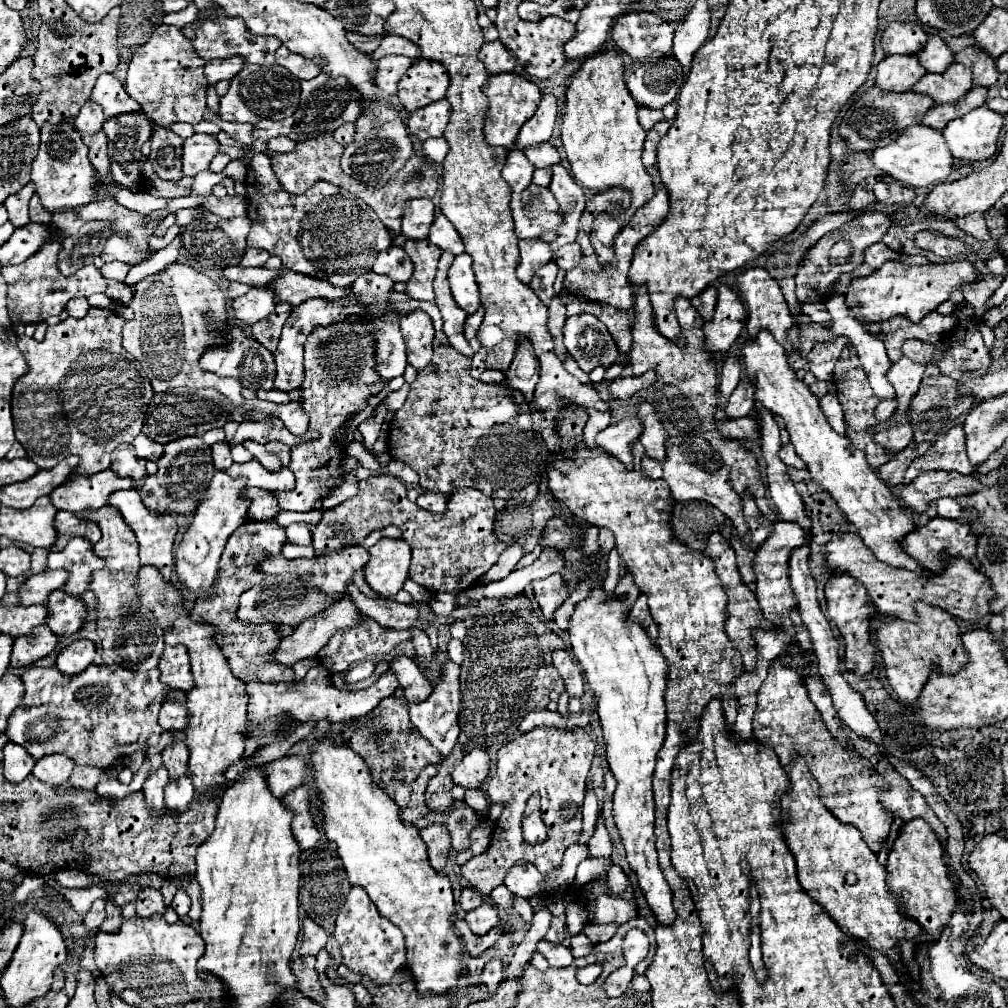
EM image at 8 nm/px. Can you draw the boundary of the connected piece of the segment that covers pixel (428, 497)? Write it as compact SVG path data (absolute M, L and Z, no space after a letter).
M424 492L424 494L418 496L416 504L418 504L420 508L424 508L424 510L430 510L430 512L440 514L440 512L444 512L444 508L446 508L446 496L440 494L440 492Z

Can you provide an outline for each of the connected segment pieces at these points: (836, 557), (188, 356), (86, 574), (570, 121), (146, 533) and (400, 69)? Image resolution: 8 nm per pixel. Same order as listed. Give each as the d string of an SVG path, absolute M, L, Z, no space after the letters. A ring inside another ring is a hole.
M848 532L836 536L832 542L826 544L826 564L834 572L846 572L860 580L874 606L884 614L884 616L896 616L902 620L916 622L916 602L926 602L932 606L938 606L946 610L950 616L960 618L964 622L978 622L986 614L990 614L990 600L996 596L992 590L992 582L978 572L968 560L958 560L958 558L948 558L946 560L946 570L942 574L932 574L928 578L920 578L910 570L902 568L890 568L880 560L874 560L874 554L868 552L868 548L862 544L860 536Z
M170 264L164 272L152 276L152 280L142 280L136 286L134 300L130 308L134 310L134 318L126 322L122 332L122 346L130 352L146 370L154 392L168 392L178 386L186 388L214 388L228 396L234 404L256 408L264 414L274 412L284 426L294 434L302 436L308 430L306 412L298 402L288 404L256 404L256 400L248 402L240 396L242 386L234 378L220 378L202 368L198 368L198 360L202 352L212 346L226 346L226 302L220 286L210 280L206 274L196 272L192 266Z
M72 538L64 550L48 554L48 568L64 568L70 572L62 590L72 596L80 596L90 586L92 572L104 568L104 564L106 562L92 552L92 544L84 538Z
M614 50L596 52L596 56L586 58L586 62L582 62L582 66L570 76L570 84L566 88L566 114L562 118L562 142L572 166L572 176L578 184L592 192L612 186L622 186L632 192L632 204L628 210L620 214L602 212L592 224L590 242L602 264L614 258L612 242L624 224L628 224L634 212L646 204L650 196L654 196L654 184L642 164L646 132L640 126L636 112L638 104L624 82L624 62Z
M118 490L110 496L110 506L118 508L126 520L126 524L134 530L138 542L140 542L140 562L142 564L150 564L156 566L166 580L170 580L172 576L172 568L174 568L174 538L178 534L178 522L174 514L156 514L150 512L140 498L138 490Z
M386 56L376 62L376 74L374 74L374 84L382 90L386 96L396 94L398 80L402 74L410 68L412 60L406 56Z

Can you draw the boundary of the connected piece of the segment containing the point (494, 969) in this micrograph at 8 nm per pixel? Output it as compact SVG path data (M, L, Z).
M492 960L492 962L488 962L486 968L484 968L484 972L482 972L482 982L486 984L488 992L494 994L494 988L498 988L498 984L500 984L502 980L506 980L502 962L500 962L500 960Z

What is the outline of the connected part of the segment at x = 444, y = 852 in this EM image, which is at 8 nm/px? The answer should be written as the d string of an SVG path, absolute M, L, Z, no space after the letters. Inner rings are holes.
M432 824L428 828L422 828L420 836L422 836L424 844L428 846L428 856L430 856L432 868L436 872L442 872L446 866L446 858L450 854L450 834L446 832L446 826Z

